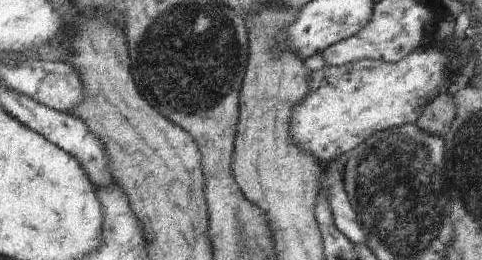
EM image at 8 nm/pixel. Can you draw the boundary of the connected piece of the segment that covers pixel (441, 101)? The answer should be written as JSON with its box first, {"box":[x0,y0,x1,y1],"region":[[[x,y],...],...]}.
{"box":[413,92,455,138],"region":[[[441,92],[437,94],[421,112],[421,116],[413,122],[413,126],[417,126],[419,130],[443,138],[447,134],[447,130],[451,128],[451,122],[455,118],[455,102],[449,94]]]}

